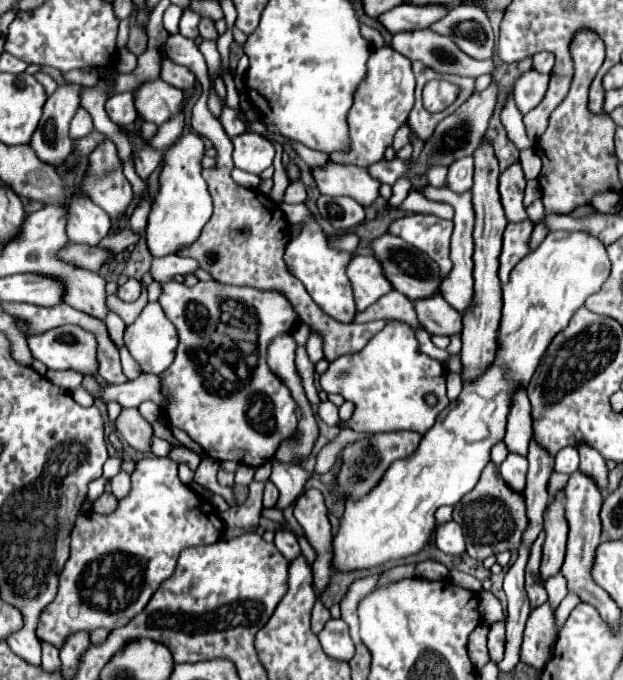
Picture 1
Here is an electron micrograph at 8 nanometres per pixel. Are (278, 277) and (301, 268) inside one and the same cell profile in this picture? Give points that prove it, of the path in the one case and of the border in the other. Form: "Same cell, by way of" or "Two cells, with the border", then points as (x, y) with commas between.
Two cells, with the border (291, 236), (284, 254), (286, 266), (291, 275), (294, 275), (303, 283), (312, 300), (324, 312), (327, 312), (329, 316)

